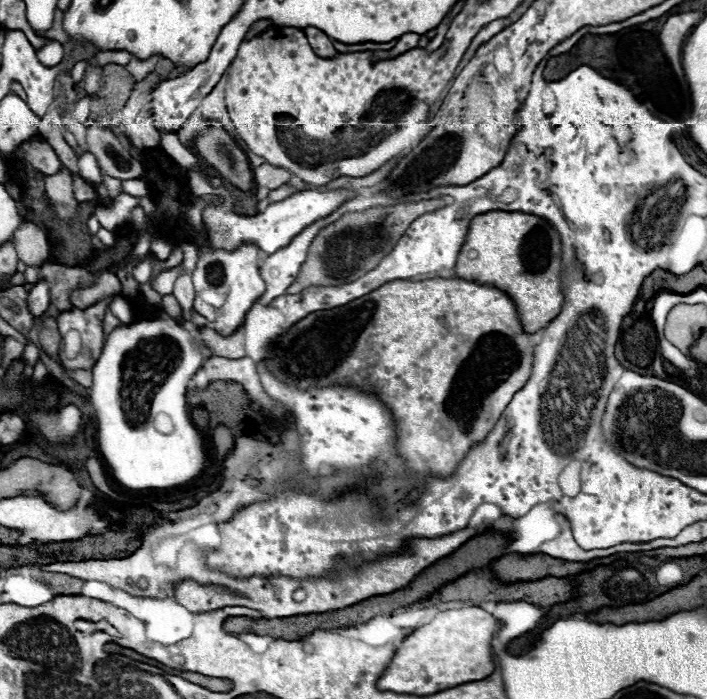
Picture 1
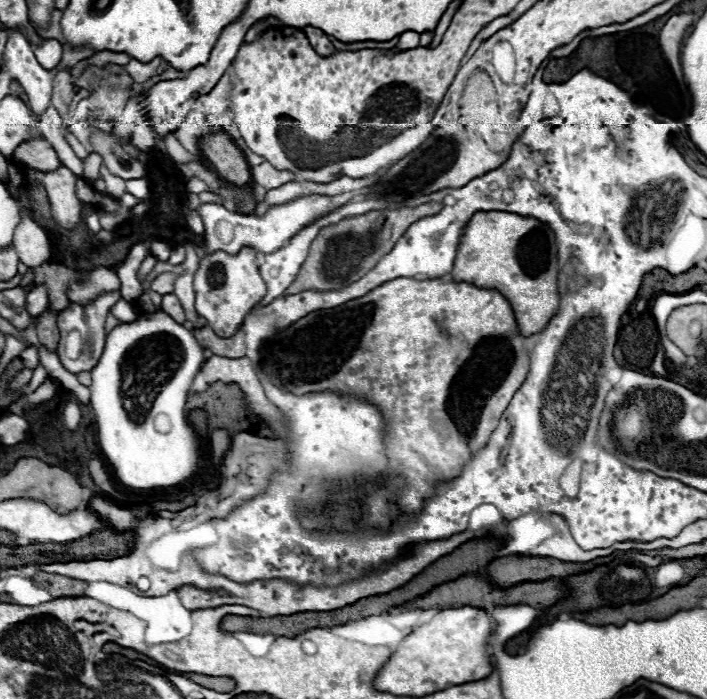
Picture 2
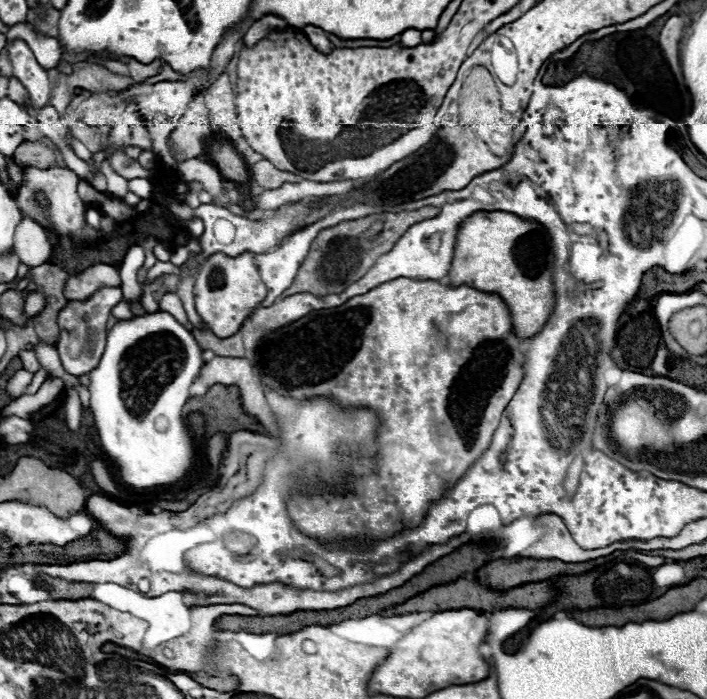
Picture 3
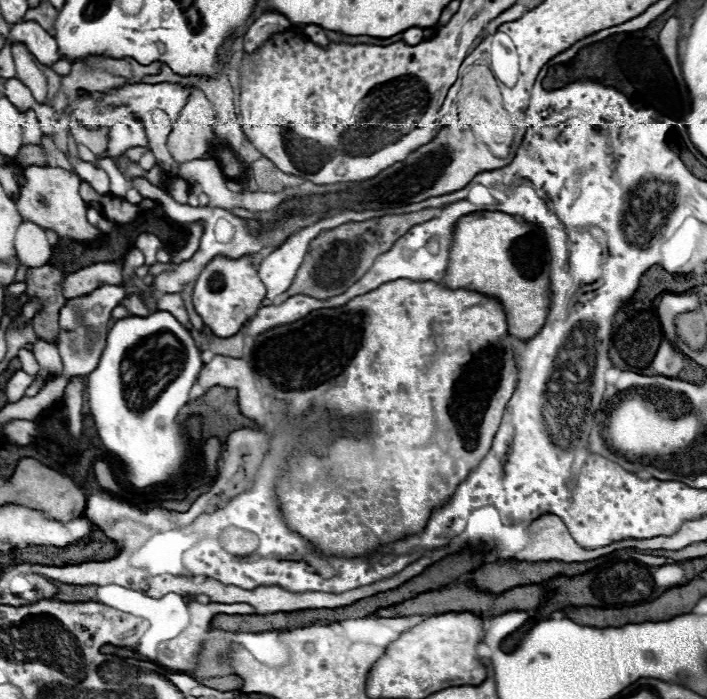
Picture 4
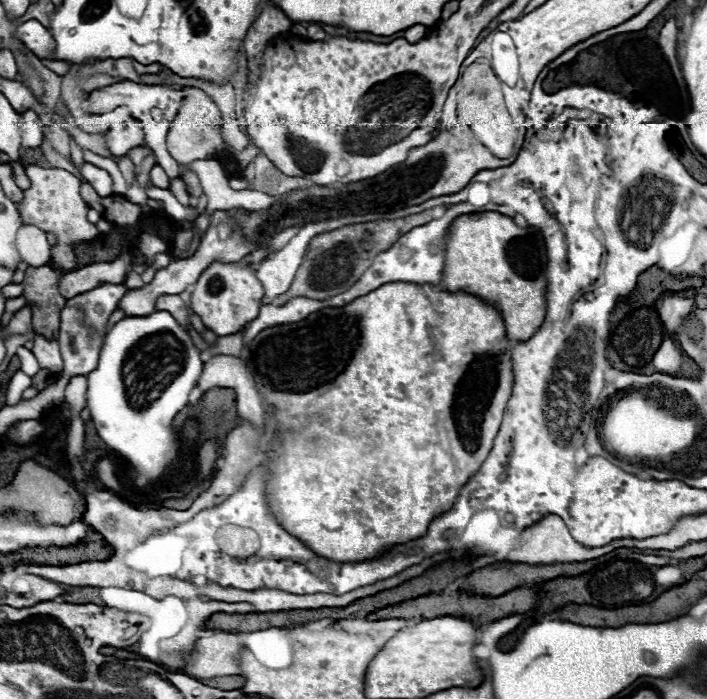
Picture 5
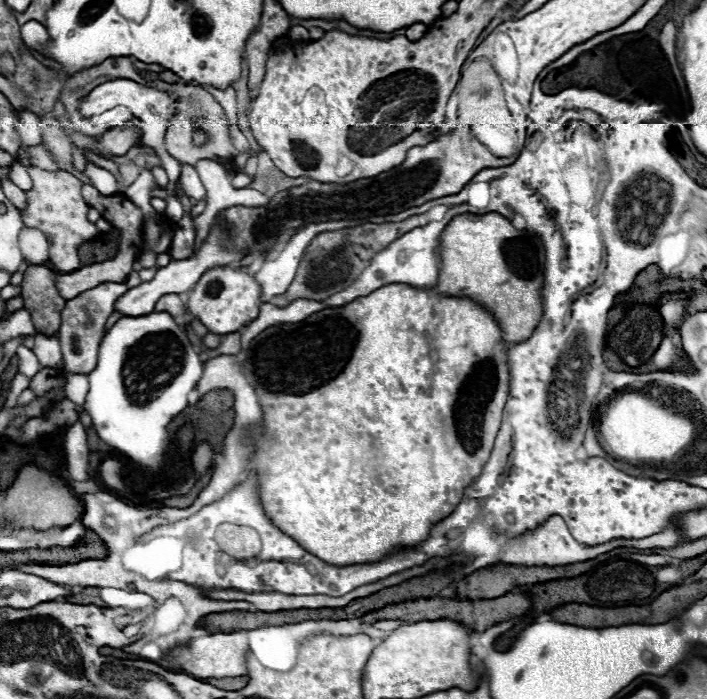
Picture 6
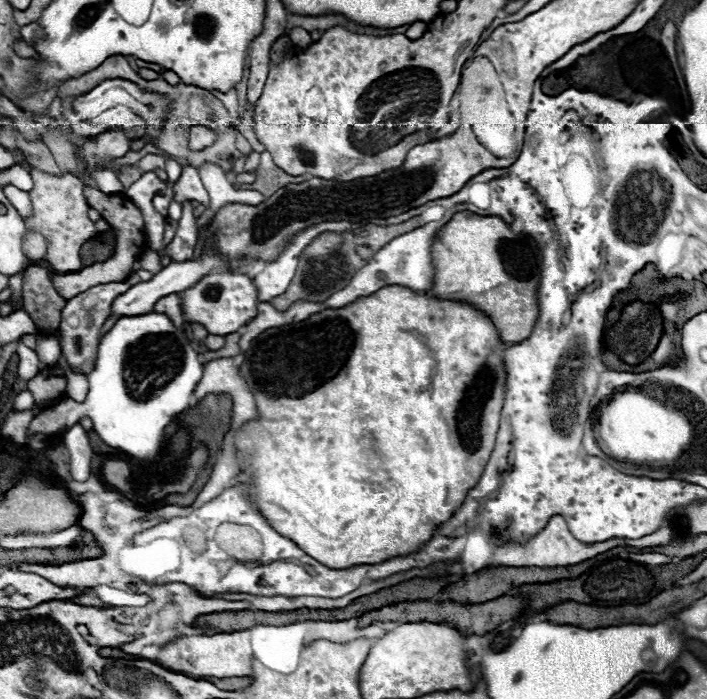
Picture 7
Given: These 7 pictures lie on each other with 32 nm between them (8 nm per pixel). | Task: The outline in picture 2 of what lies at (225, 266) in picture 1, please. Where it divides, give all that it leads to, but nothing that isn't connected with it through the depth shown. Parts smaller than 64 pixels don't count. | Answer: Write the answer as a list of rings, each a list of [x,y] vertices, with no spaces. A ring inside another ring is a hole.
[[[242,248],[236,254],[228,252],[210,252],[200,258],[198,270],[194,272],[194,290],[196,290],[196,312],[204,316],[218,336],[232,336],[244,322],[246,314],[264,298],[266,284],[260,278],[256,266],[256,250]]]

